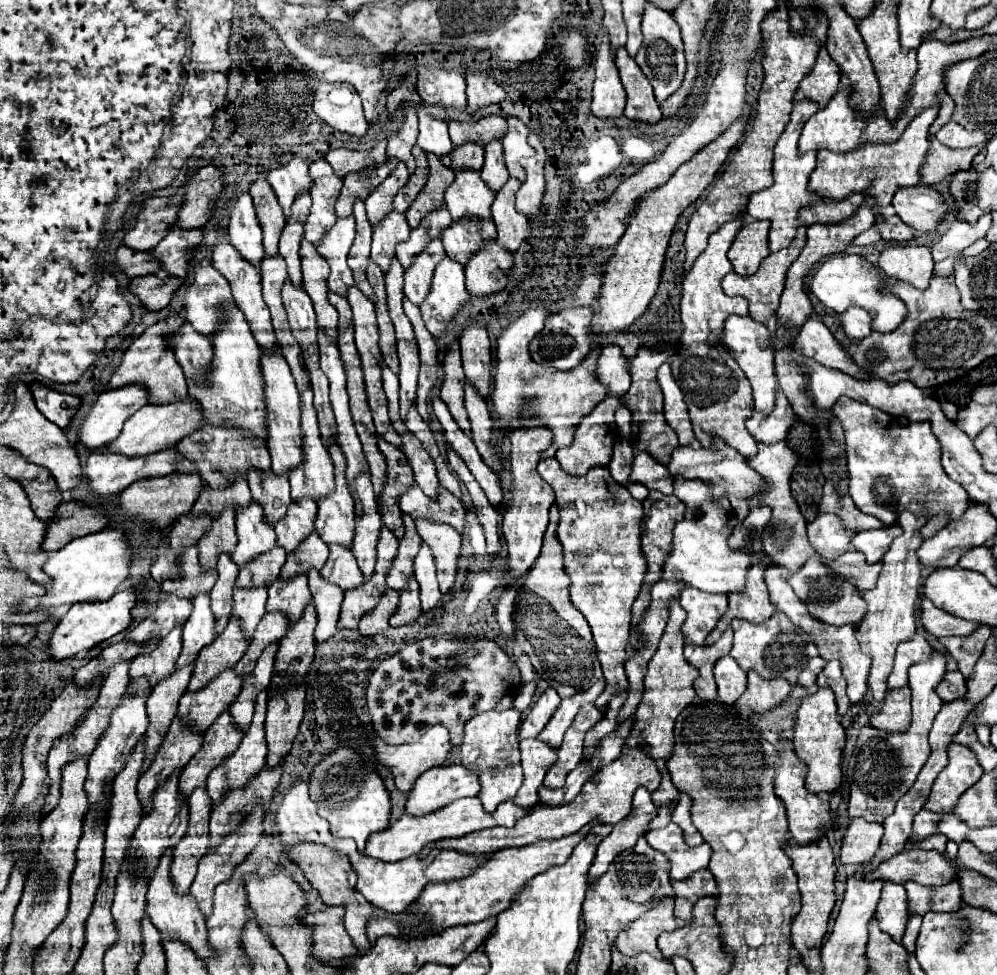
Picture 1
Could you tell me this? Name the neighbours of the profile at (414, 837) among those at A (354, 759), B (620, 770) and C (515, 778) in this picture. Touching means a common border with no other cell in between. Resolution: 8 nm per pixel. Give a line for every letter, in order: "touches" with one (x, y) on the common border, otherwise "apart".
A: touches (372, 834)
B: touches (467, 833)
C: touches (496, 806)

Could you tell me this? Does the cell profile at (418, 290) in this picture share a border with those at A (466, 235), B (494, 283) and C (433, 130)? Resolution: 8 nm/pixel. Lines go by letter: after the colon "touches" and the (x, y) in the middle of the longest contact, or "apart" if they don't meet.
A: touches (443, 245)
B: apart
C: apart

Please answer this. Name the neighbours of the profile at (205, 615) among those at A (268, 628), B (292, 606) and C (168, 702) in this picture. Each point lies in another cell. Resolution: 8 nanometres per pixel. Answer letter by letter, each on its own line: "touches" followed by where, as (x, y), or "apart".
A: apart
B: apart
C: touches (186, 664)

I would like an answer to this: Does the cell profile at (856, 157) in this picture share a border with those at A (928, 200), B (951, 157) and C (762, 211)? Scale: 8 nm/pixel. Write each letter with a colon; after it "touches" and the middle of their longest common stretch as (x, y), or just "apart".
A: touches (903, 187)
B: touches (925, 159)
C: touches (810, 175)

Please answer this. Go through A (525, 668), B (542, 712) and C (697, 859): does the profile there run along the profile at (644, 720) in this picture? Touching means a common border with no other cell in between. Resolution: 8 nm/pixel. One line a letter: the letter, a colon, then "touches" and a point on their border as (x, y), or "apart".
A: apart
B: apart
C: touches (660, 827)

